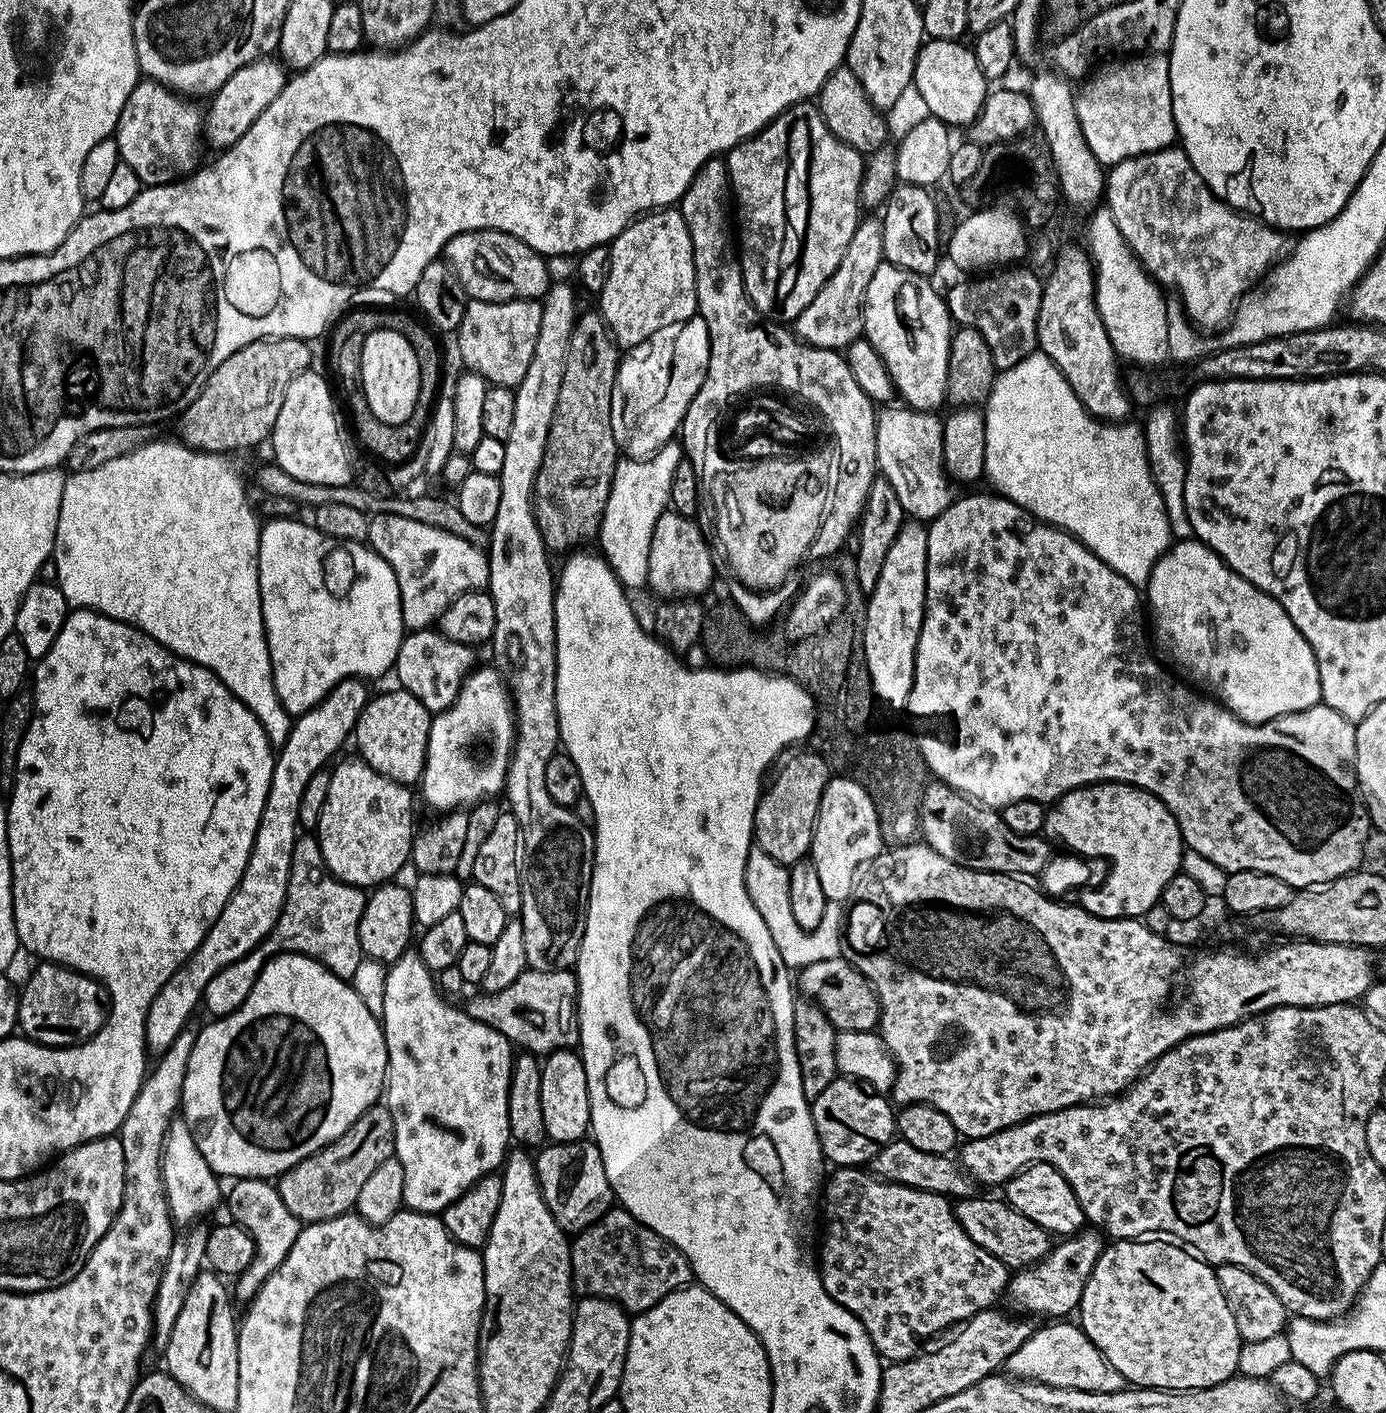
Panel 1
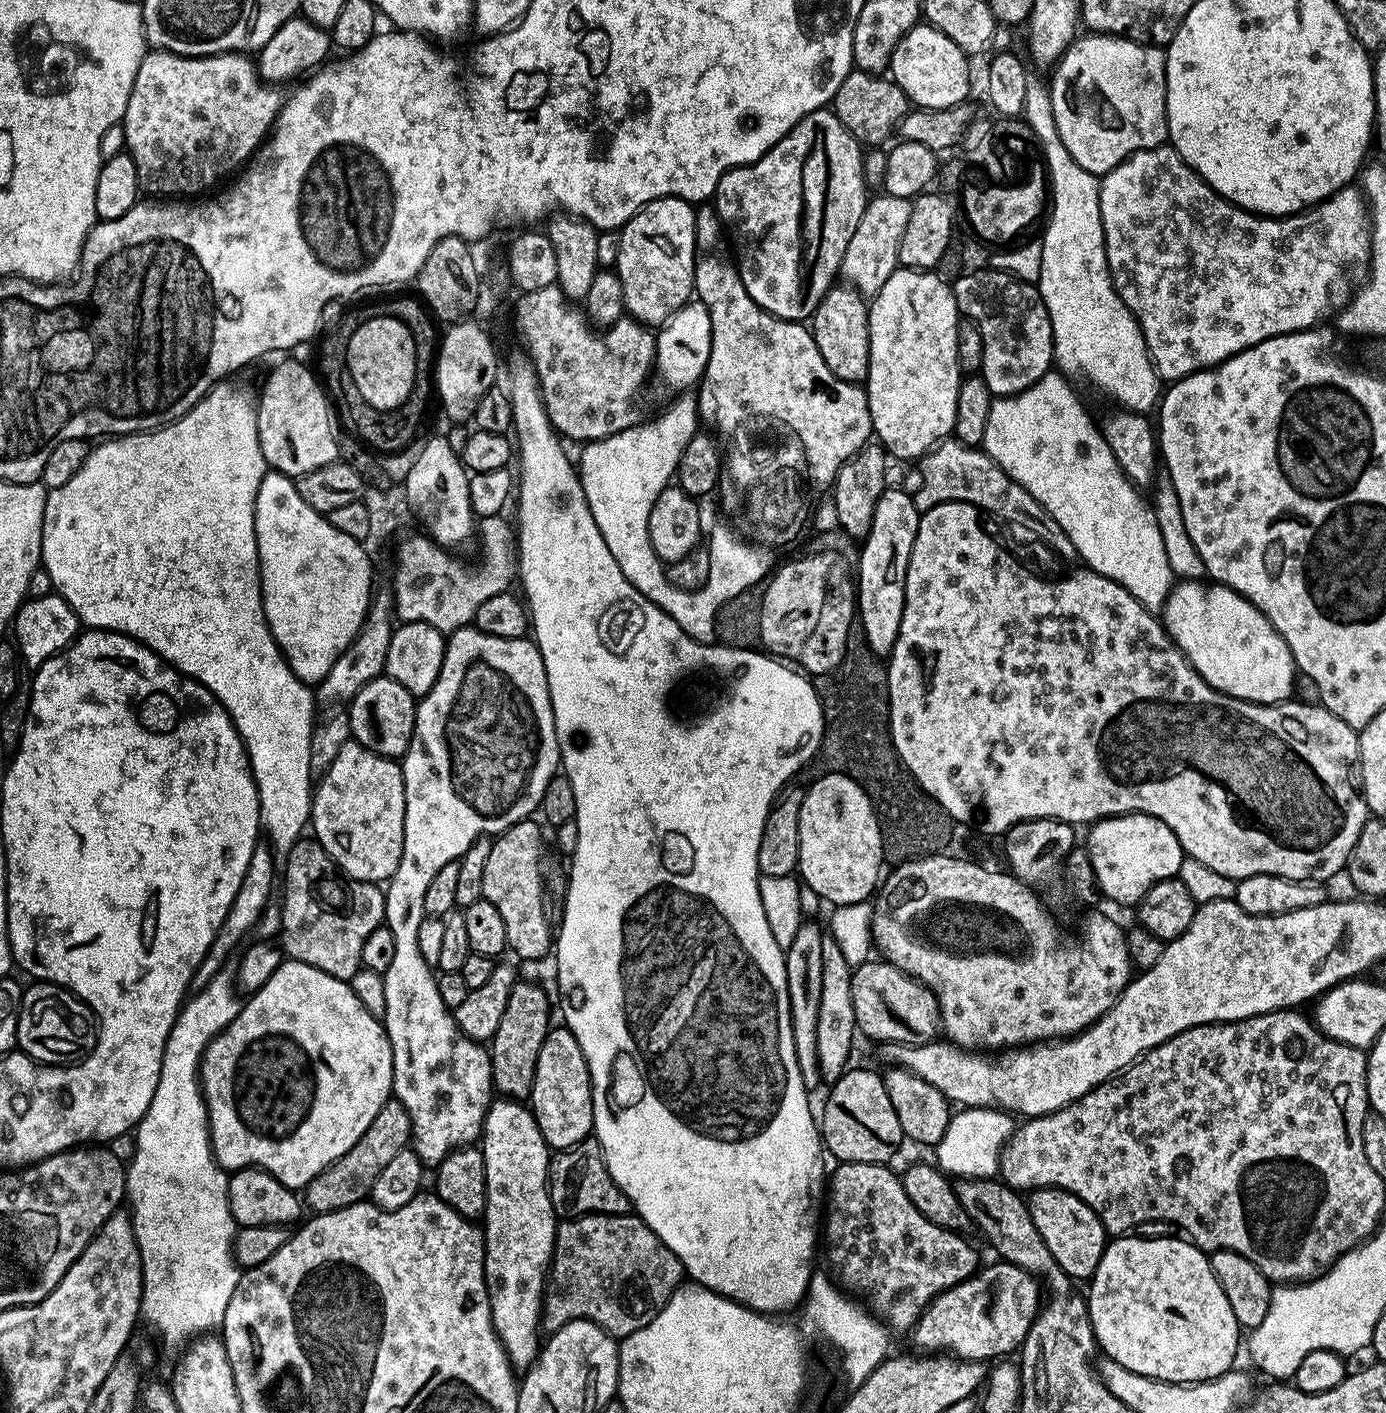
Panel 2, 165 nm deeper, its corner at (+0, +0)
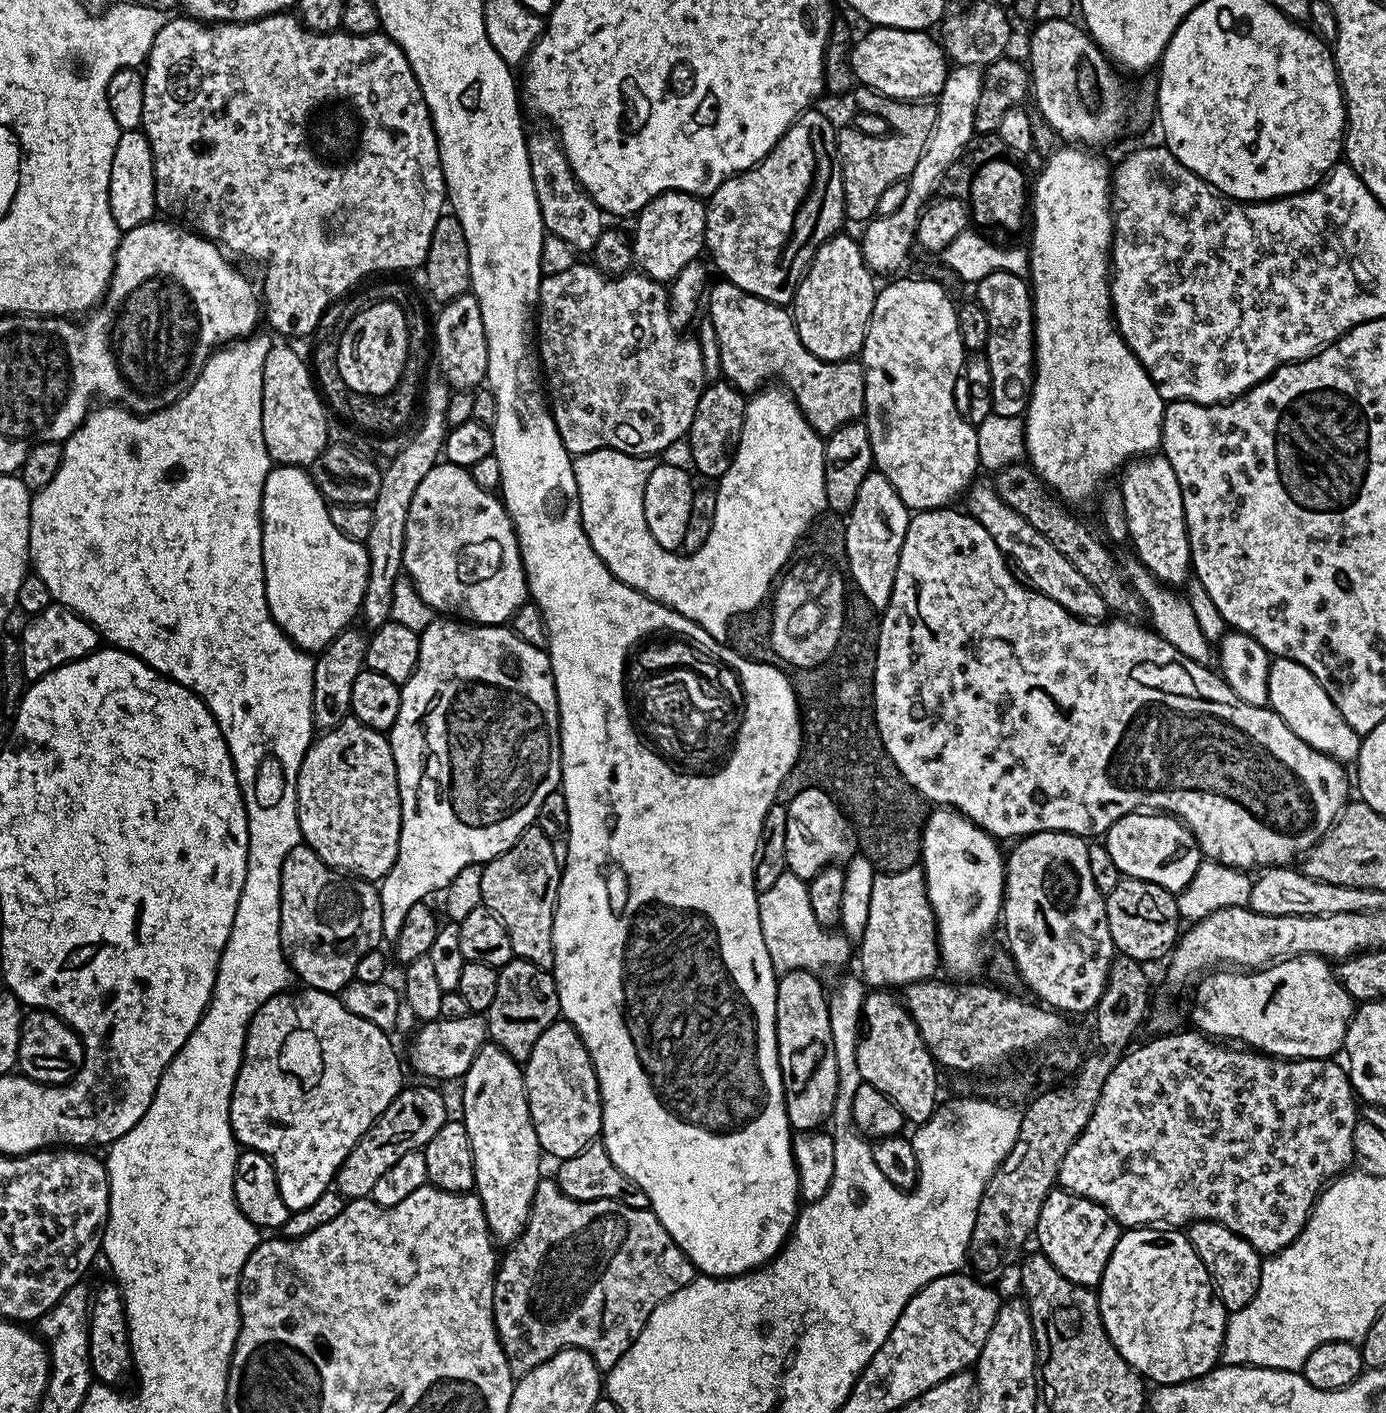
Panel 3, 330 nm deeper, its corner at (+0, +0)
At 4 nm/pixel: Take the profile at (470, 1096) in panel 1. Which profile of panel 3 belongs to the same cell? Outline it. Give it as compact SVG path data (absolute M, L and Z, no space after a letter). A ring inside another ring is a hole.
M435 618L420 633L418 666L400 689L400 709L396 724L390 729L390 739L400 791L400 845L394 866L379 881L378 891L382 902L383 939L394 942L402 930L402 922L410 911L410 906L427 901L431 892L439 893L443 890L454 878L454 874L458 874L458 870L466 870L466 866L471 864L483 866L505 852L520 837L522 830L535 825L538 806L542 806L546 794L561 787L560 711L552 677L552 663L548 661L547 651L526 642L508 626L473 624L456 618Z

